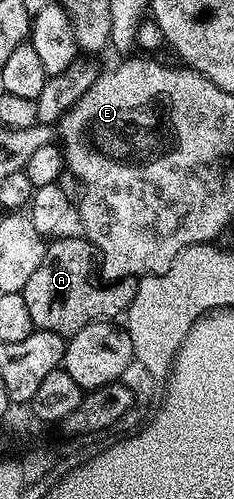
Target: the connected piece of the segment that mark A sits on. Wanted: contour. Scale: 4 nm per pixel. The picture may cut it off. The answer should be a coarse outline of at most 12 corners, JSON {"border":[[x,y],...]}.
{"border":[[53,238],[22,292],[33,328],[71,337],[119,320],[137,280],[109,283],[92,244]]}

